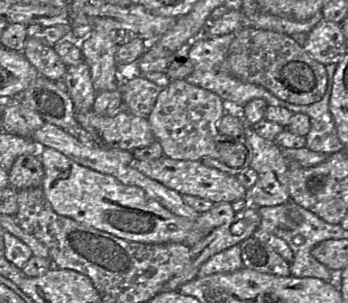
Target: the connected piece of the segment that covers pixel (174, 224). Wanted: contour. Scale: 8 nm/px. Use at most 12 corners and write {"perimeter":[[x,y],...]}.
{"perimeter":[[44,149],[57,214],[127,241],[184,244],[235,214],[195,221],[143,189]]}

